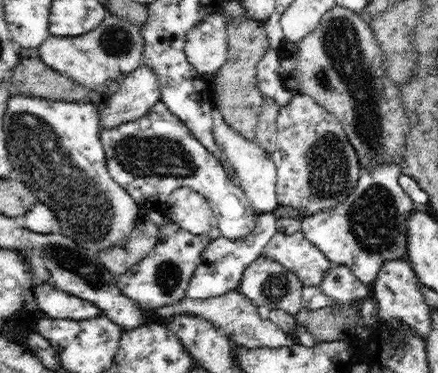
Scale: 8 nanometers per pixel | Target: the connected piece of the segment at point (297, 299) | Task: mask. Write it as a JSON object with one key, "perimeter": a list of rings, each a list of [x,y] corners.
{"perimeter":[[[261,254],[244,271],[238,291],[256,307],[279,309],[294,316],[302,308],[304,287],[294,272]]]}

